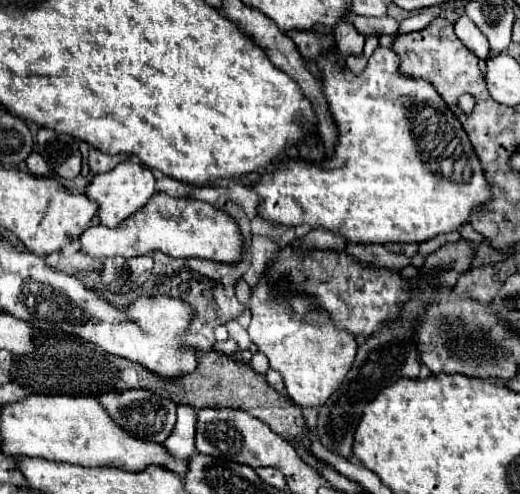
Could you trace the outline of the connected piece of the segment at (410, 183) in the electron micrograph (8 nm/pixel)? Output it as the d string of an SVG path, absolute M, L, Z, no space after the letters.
M336 47L320 53L314 63L320 69L322 93L338 127L334 153L318 165L298 157L280 161L274 171L264 171L260 181L250 187L260 197L256 209L260 219L290 227L324 227L342 235L348 243L360 245L384 245L388 241L422 243L438 233L460 229L468 221L470 211L490 199L490 185L460 121L452 111L448 113L448 105L432 83L400 73L400 57L392 49L378 47L360 75L348 69L346 57Z

